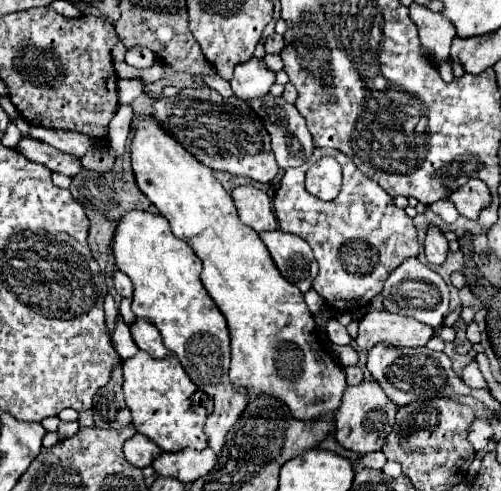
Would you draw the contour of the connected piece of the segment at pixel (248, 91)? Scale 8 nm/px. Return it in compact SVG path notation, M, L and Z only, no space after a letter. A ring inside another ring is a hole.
M248 60L234 68L234 78L230 80L232 92L242 100L254 100L268 94L274 84L274 72L270 72L262 60Z

